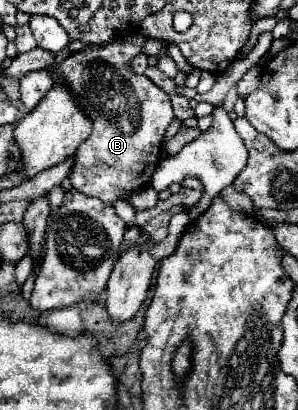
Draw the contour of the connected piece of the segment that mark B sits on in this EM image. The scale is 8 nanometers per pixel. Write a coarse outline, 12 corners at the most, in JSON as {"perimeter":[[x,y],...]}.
{"perimeter":[[145,37],[55,69],[93,121],[71,185],[113,205],[151,181],[171,97],[131,71]]}

